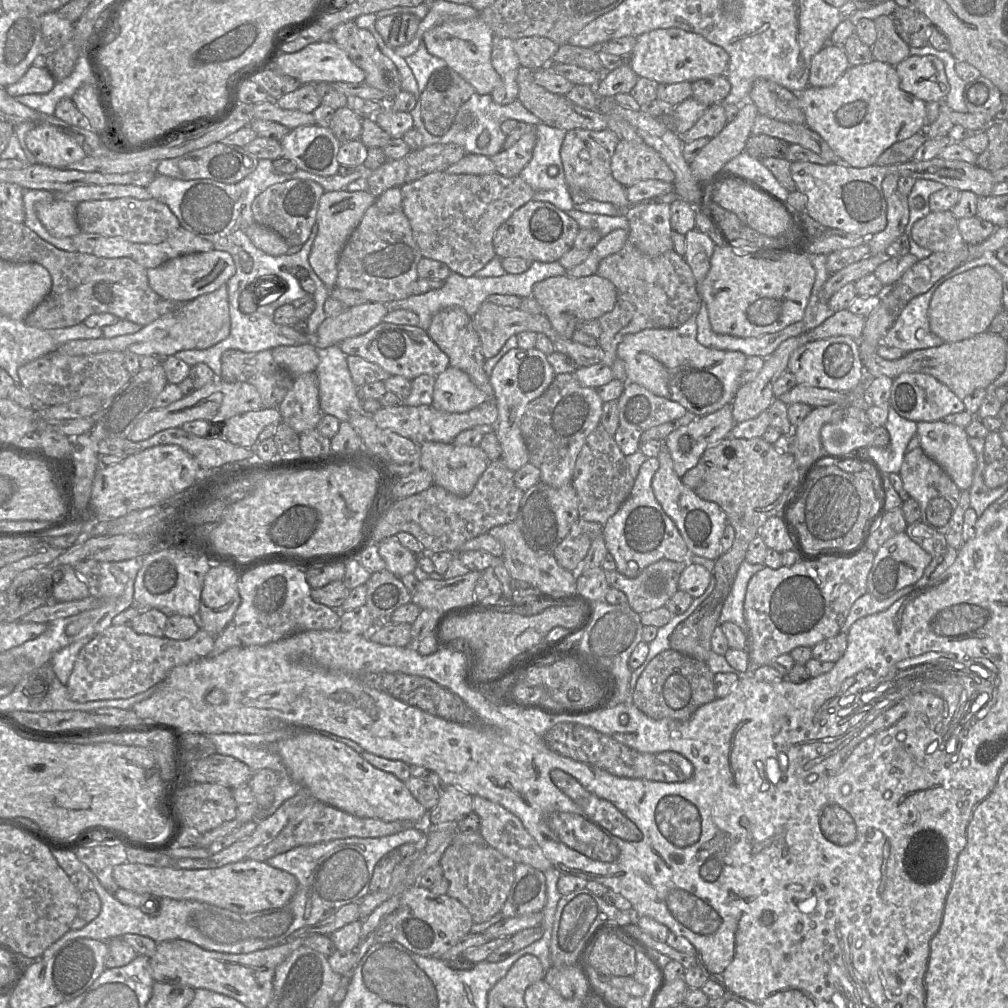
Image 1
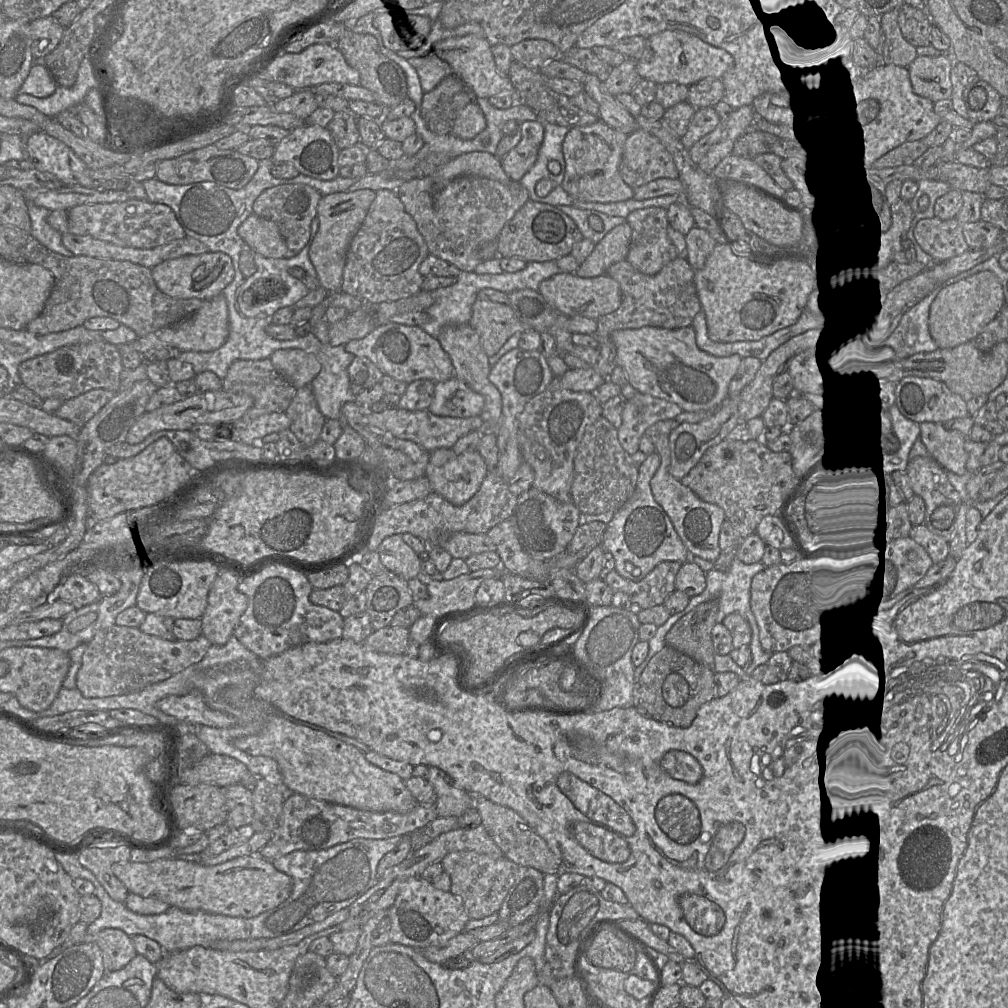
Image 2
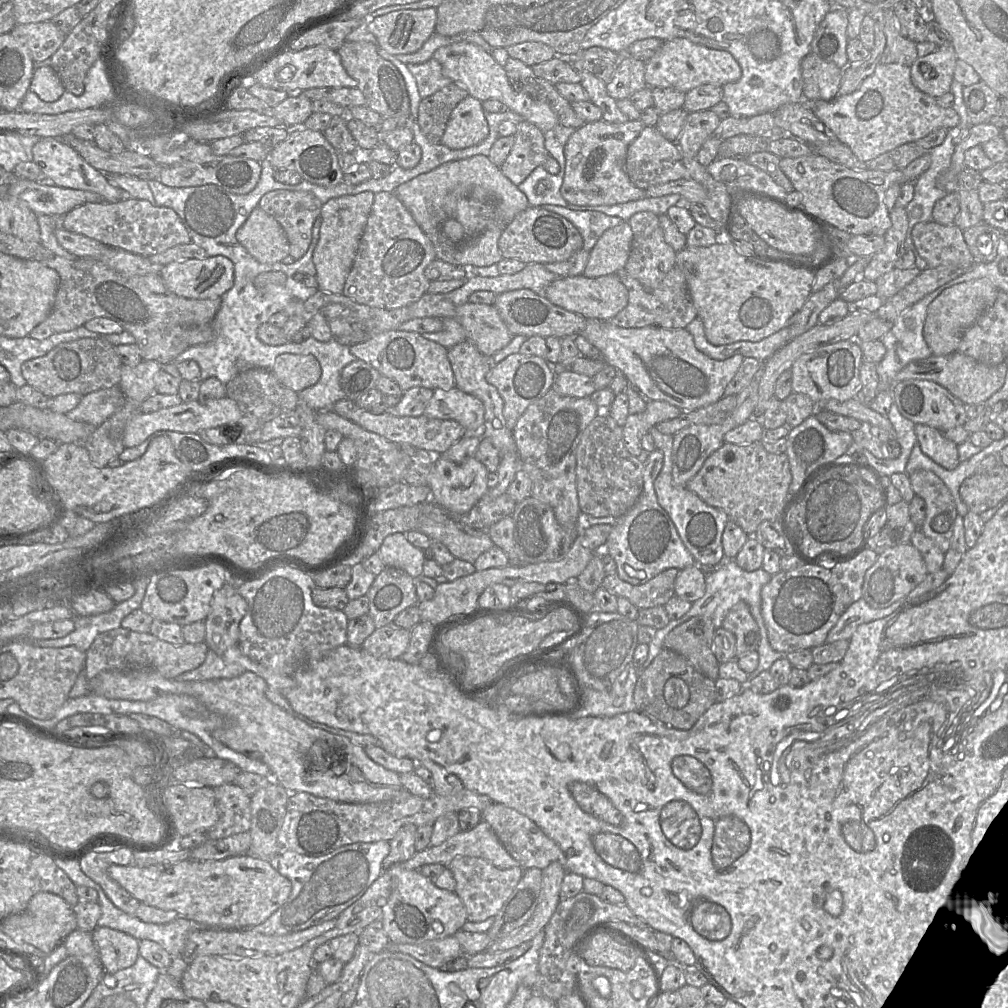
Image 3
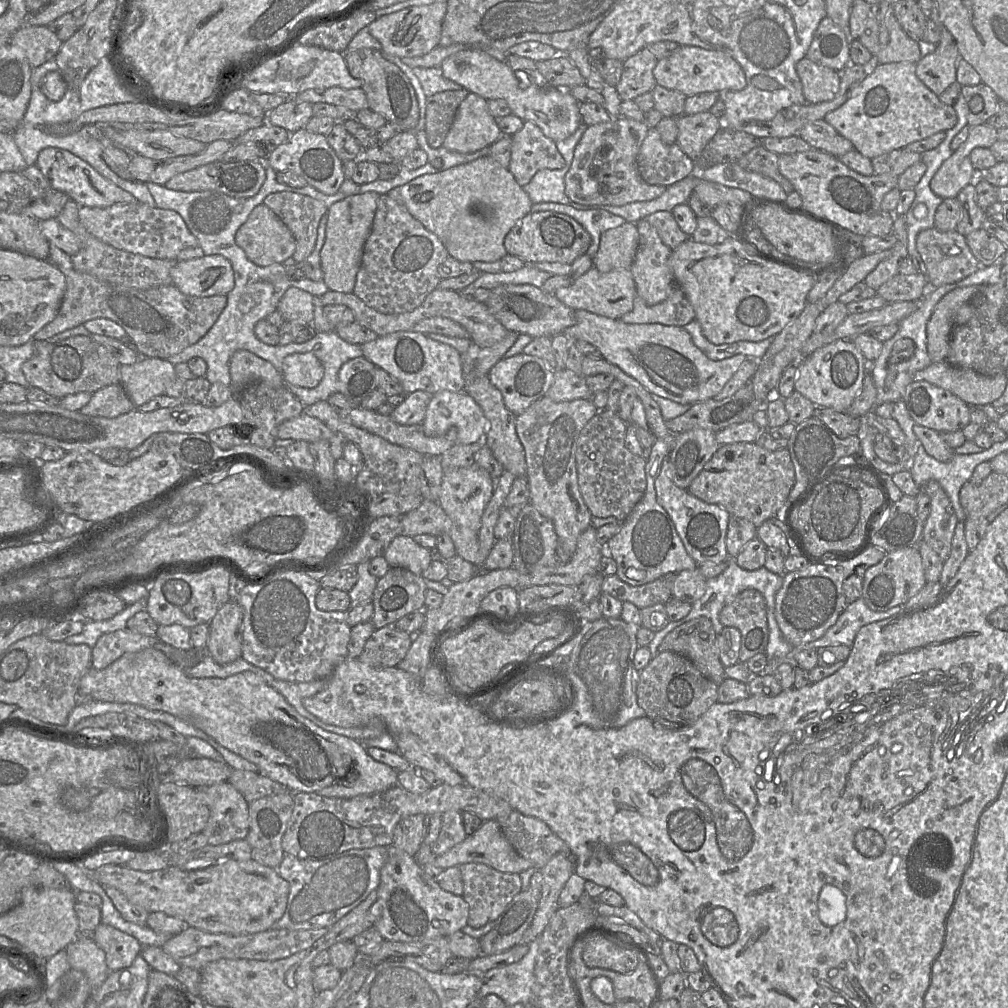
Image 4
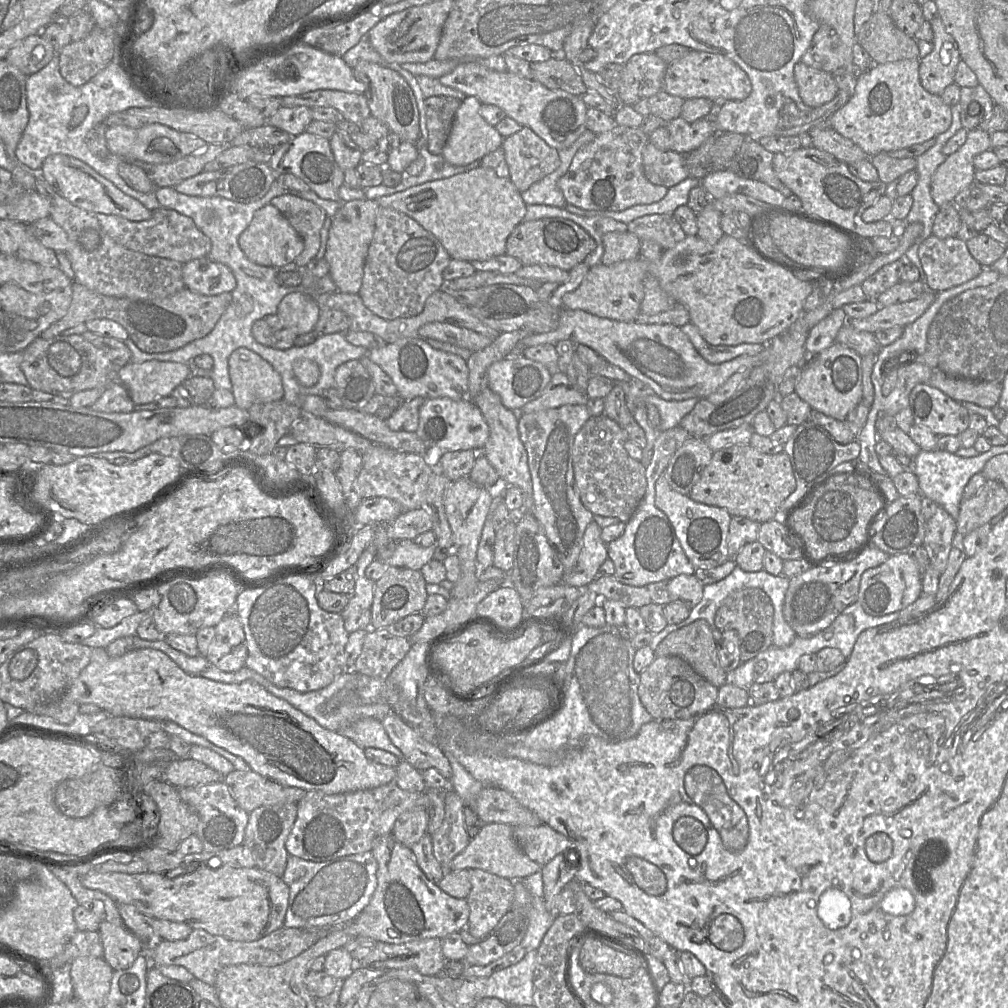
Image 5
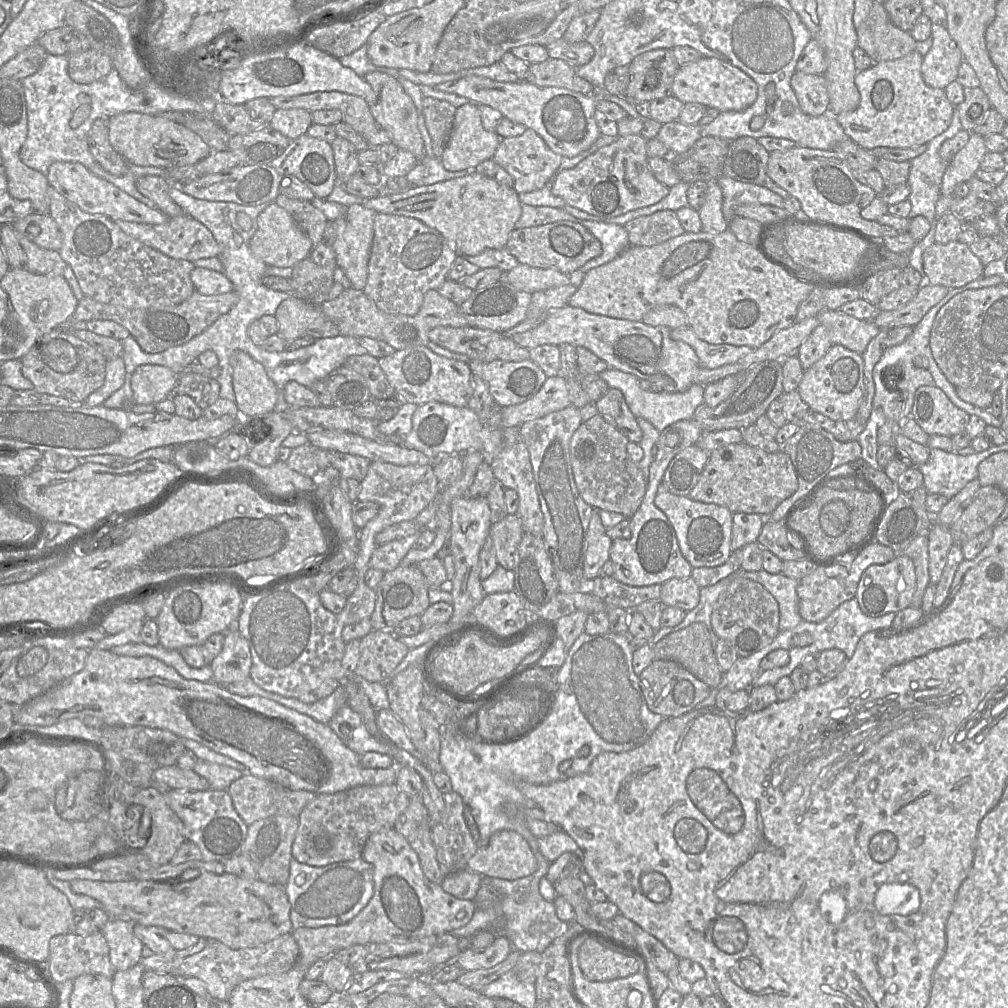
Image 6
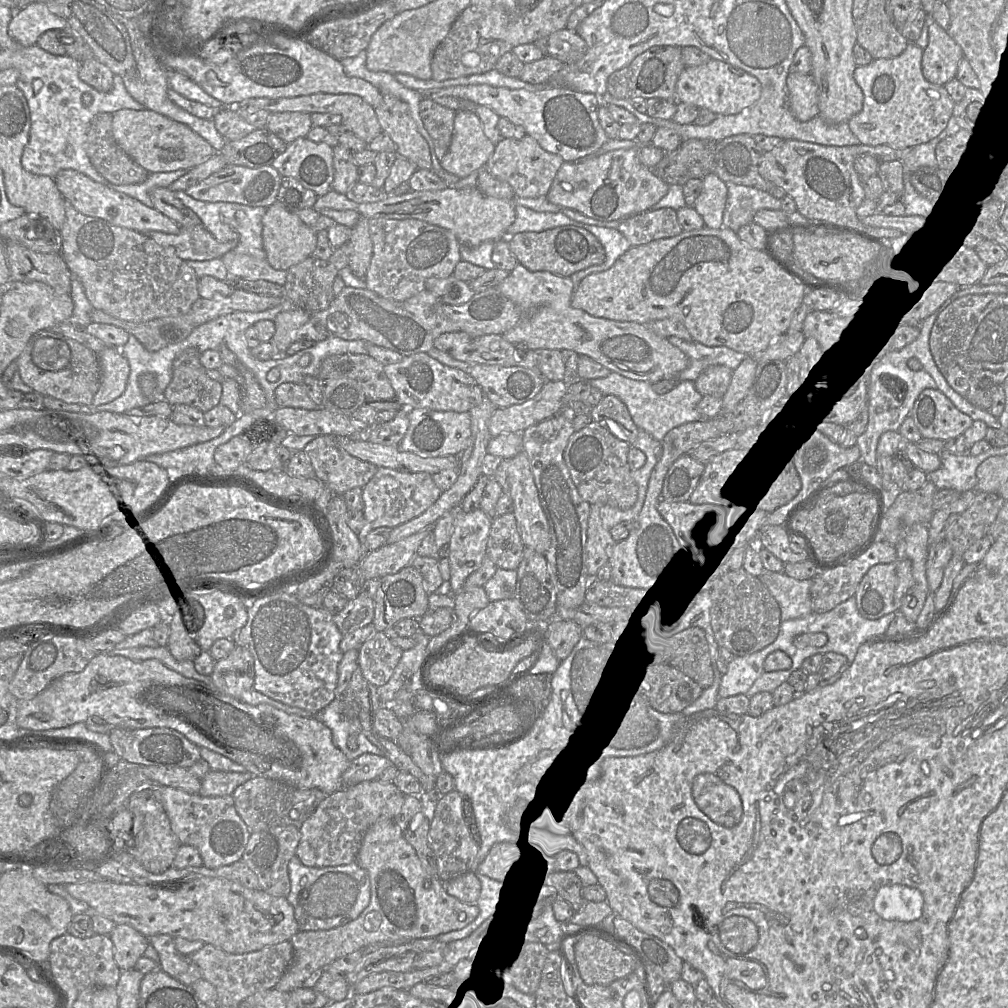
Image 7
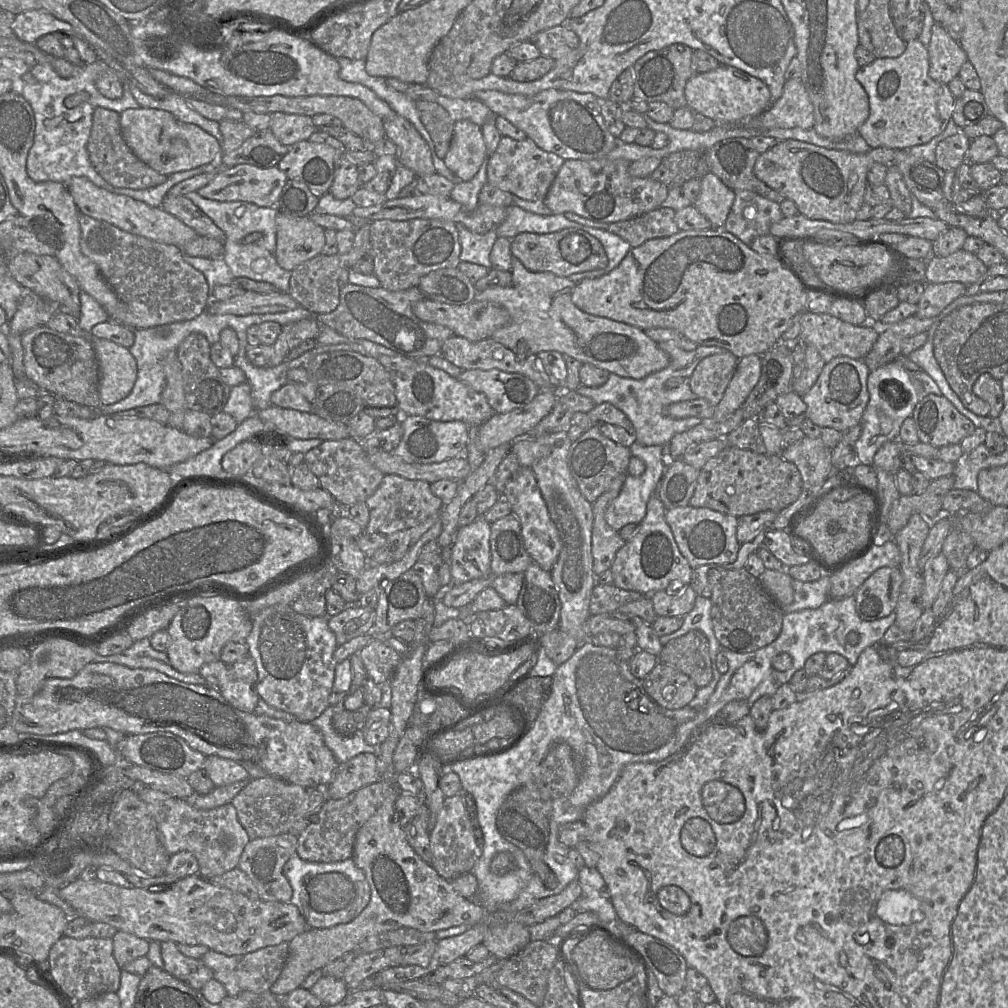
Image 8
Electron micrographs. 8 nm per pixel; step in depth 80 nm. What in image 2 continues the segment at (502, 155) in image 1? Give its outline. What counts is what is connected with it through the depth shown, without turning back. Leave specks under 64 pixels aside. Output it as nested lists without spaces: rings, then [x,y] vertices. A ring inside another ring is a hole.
[[[525,121],[520,124],[521,140],[500,159],[506,175],[520,182],[533,166],[544,138],[544,127],[539,121]]]

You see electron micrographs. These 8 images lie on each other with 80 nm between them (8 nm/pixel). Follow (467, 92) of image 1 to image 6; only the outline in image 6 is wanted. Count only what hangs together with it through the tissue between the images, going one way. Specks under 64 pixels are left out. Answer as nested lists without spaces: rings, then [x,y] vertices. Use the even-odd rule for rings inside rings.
[[[423,97],[422,109],[434,156],[441,159],[452,131],[457,108],[444,100]]]

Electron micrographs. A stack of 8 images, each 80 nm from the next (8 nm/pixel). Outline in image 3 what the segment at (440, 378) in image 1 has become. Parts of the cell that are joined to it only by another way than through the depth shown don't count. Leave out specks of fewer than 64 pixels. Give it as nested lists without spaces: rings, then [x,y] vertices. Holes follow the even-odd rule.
[[[455,387],[435,389],[424,414],[436,419],[455,420],[466,429],[466,437],[472,437],[482,436],[484,413],[484,405],[478,398]]]

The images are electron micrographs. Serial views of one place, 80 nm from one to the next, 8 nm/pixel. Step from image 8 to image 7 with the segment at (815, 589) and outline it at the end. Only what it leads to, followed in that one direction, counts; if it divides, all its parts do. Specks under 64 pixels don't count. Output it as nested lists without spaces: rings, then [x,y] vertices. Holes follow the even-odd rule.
[[[764,570],[758,577],[779,604],[781,621],[803,618],[812,613],[811,580],[797,580],[784,572]]]

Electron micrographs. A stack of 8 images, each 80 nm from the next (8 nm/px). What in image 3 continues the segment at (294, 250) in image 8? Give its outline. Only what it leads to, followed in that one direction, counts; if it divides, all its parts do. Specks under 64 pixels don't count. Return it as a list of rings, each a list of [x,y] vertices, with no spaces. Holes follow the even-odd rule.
[[[258,206],[236,232],[238,242],[260,263],[276,263],[289,255],[281,225]]]

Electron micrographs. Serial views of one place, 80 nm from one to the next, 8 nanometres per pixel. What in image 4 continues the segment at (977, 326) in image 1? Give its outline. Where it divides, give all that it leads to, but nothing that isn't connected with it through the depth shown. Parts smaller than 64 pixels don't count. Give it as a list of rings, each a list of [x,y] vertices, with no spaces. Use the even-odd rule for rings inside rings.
[[[987,285],[955,288],[936,304],[926,326],[927,351],[932,363],[946,361],[956,311]]]

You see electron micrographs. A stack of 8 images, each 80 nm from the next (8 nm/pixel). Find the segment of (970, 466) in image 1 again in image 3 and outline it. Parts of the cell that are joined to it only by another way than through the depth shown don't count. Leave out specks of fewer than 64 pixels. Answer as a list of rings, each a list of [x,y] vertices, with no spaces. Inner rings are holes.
[[[915,424],[917,444],[922,452],[947,470],[955,469],[960,463],[957,446],[945,438],[941,431],[924,424]]]

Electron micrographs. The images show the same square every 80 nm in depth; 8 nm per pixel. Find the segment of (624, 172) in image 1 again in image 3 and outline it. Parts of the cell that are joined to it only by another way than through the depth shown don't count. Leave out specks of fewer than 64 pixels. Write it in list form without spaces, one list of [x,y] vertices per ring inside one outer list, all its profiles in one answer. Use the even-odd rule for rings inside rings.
[[[645,126],[640,135],[629,145],[625,172],[633,185],[644,190],[652,185],[681,178],[691,179],[683,164],[683,155],[677,142],[666,139],[656,126]]]

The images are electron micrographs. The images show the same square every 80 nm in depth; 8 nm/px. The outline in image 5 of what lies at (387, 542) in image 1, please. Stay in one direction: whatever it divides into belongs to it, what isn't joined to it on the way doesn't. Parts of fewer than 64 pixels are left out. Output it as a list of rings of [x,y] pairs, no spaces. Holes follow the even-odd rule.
[[[409,539],[396,541],[394,550],[385,563],[387,566],[420,571],[425,564],[433,559],[433,554],[437,547],[436,542],[429,547],[421,547]]]

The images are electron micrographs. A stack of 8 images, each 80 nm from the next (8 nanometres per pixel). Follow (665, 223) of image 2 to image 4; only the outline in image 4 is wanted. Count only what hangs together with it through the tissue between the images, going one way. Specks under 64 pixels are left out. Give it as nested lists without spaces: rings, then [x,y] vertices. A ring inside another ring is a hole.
[[[646,220],[635,223],[639,242],[630,271],[637,295],[648,305],[655,305],[667,298],[674,278],[669,267],[671,249],[660,239],[656,229]]]

